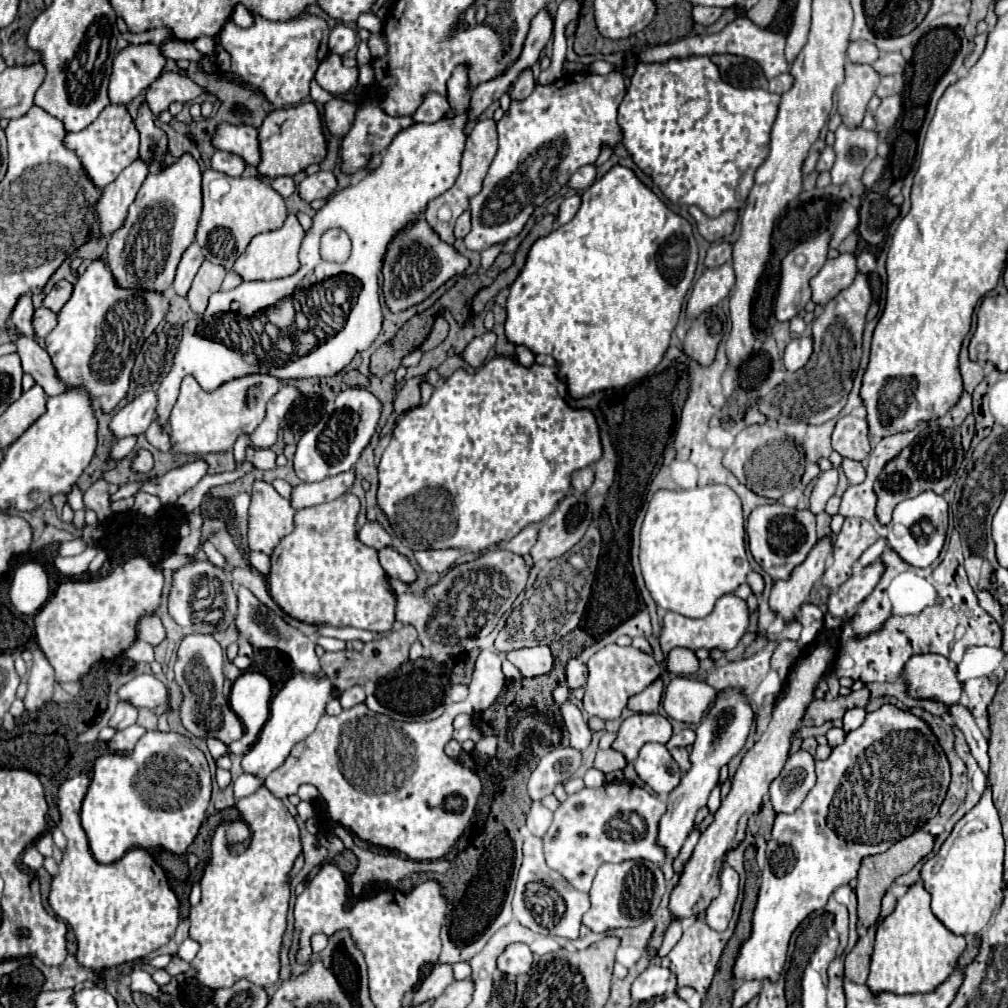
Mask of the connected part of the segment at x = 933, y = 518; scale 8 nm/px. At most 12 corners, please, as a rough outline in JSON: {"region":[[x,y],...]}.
{"region":[[934,491],[904,499],[890,547],[928,567],[942,551],[948,503]]}

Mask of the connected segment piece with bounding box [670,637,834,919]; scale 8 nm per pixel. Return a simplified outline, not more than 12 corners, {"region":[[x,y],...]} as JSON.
{"region":[[834,639],[798,661],[766,731],[744,755],[670,895],[702,915],[726,851],[744,839],[790,753]]}

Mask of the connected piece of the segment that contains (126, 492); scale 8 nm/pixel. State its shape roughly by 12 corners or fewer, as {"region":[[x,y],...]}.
{"region":[[134,481],[118,489],[116,495],[112,495],[112,501],[132,497],[144,481]]}

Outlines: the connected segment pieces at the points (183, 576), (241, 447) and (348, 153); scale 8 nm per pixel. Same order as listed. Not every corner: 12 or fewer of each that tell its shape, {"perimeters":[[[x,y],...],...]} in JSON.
{"perimeters":[[[194,559],[174,573],[170,615],[192,627],[192,599],[204,575],[220,579],[226,613],[236,613],[236,593],[226,573]],[[248,435],[236,441],[232,447],[236,469],[246,461],[246,447],[250,445]],[[376,101],[356,113],[342,139],[342,173],[364,171],[372,157],[412,127]]]}

